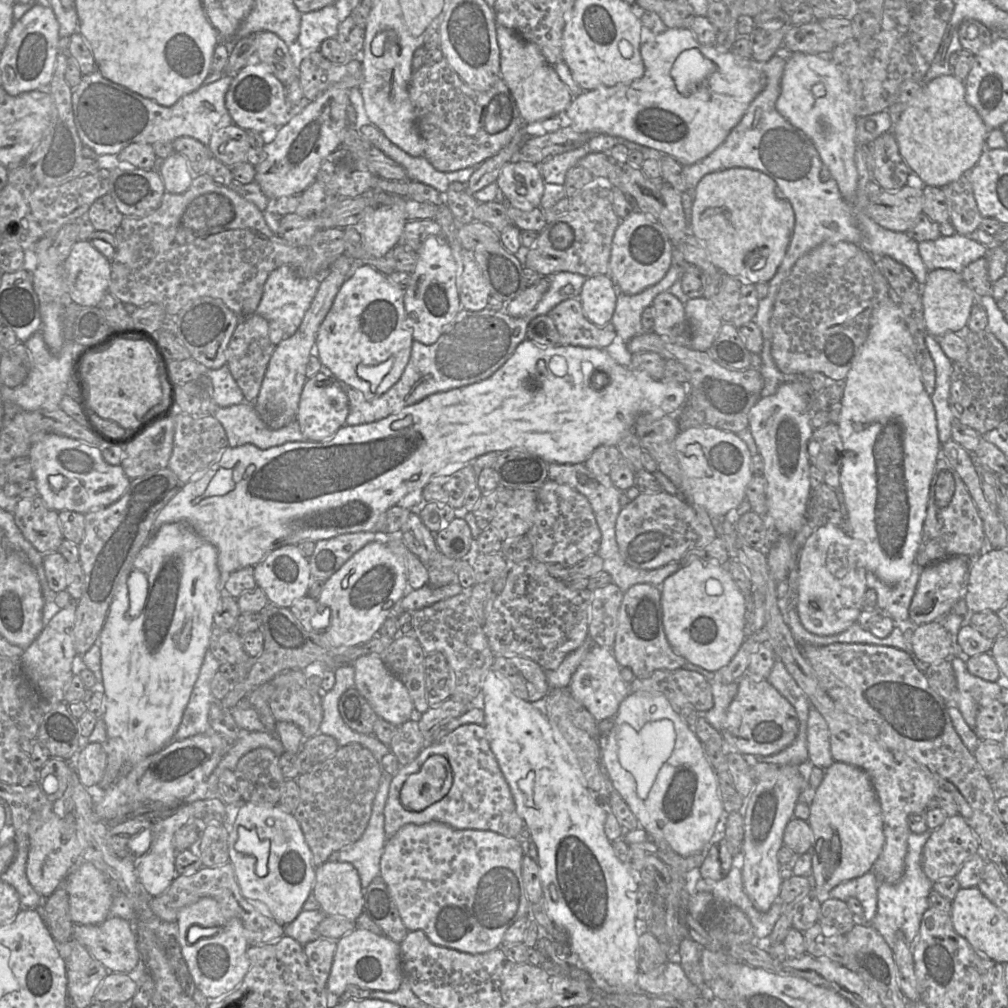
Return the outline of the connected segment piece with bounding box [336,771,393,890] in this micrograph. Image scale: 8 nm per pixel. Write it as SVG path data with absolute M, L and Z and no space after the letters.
M383 771L379 787L372 803L368 824L358 840L340 849L336 861L349 862L357 870L361 888L364 890L380 875L380 859L386 837L384 830L384 808L393 775Z

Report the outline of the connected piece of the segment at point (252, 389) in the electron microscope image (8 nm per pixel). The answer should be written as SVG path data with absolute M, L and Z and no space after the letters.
M256 313L240 318L226 349L226 364L241 389L245 402L253 403L256 400L274 348L266 319Z

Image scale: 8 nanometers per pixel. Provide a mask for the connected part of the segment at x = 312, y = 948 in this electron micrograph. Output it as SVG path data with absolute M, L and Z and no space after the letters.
M318 937L303 945L307 957L308 966L312 972L315 982L322 988L326 988L330 974L336 941Z

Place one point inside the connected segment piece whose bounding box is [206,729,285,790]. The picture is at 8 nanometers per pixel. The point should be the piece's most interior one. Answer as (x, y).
(248, 740)

